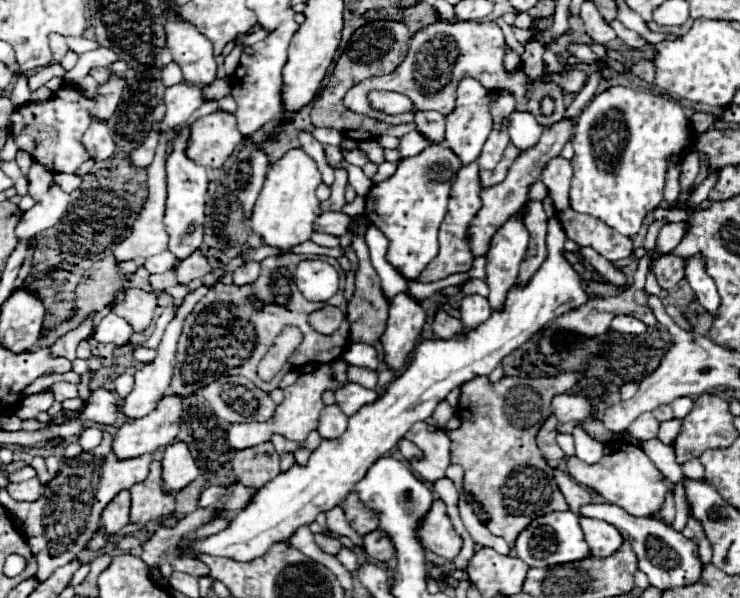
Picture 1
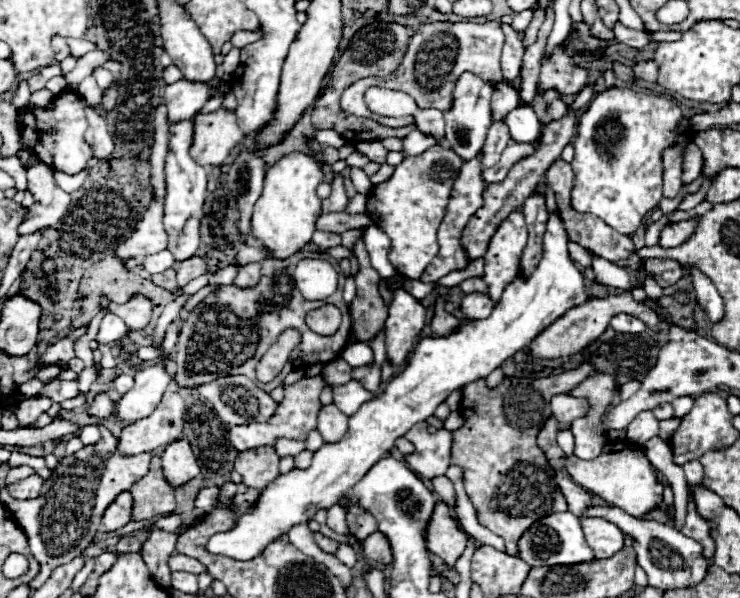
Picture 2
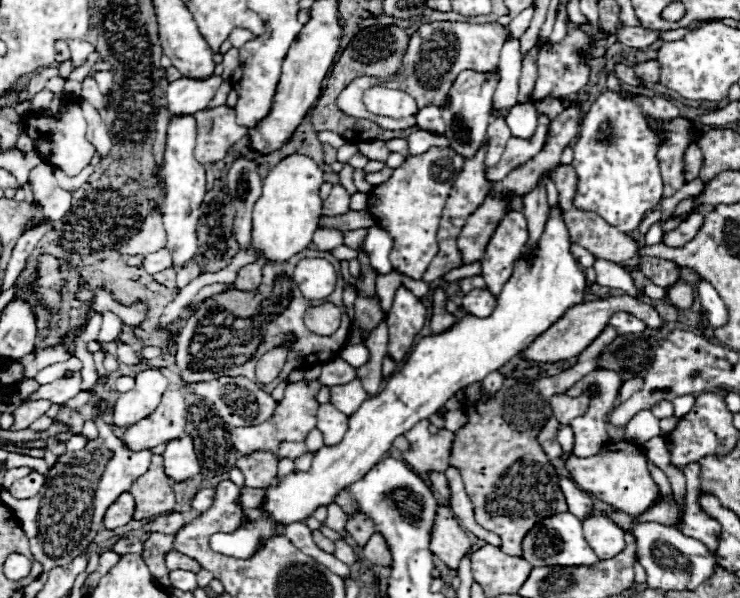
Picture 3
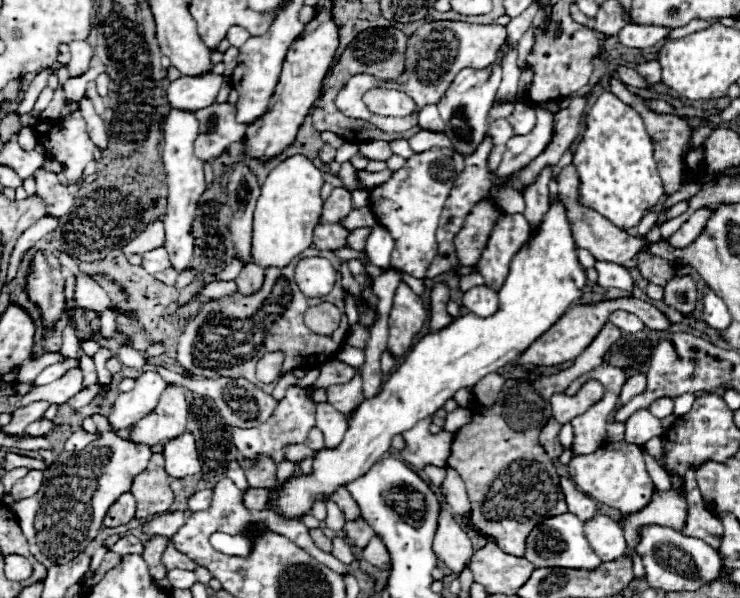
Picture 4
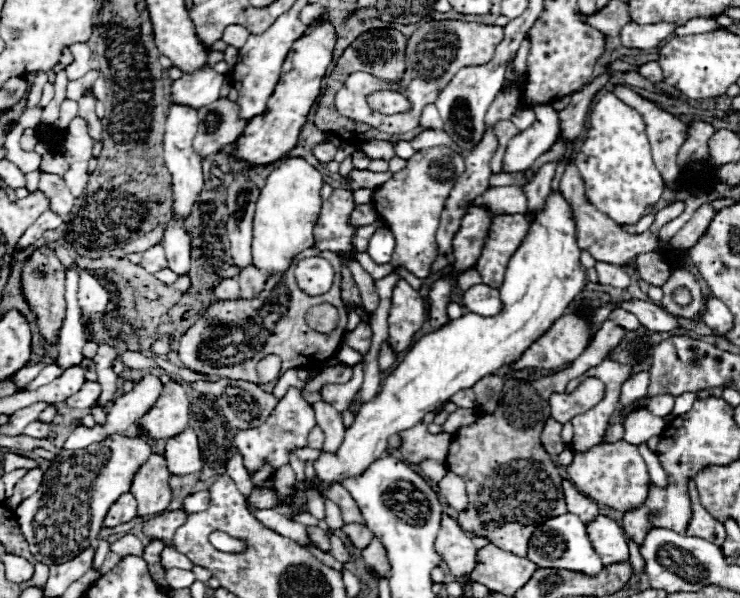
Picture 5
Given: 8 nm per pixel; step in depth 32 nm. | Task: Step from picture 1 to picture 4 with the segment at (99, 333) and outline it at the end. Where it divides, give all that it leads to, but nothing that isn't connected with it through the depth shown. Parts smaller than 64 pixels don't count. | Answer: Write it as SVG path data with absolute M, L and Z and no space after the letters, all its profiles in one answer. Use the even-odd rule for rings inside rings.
M102 312L100 324L100 338L112 338L118 332L118 318L114 312Z

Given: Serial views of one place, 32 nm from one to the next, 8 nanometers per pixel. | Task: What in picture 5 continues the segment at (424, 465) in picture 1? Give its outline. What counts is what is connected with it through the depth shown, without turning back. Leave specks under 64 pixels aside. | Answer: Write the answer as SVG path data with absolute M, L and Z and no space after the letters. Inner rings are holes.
M442 406L436 408L432 414L426 414L414 428L400 432L400 438L402 438L400 454L406 462L420 464L422 460L430 458L430 460L436 460L438 464L446 464L452 434L430 434L428 432L428 424L440 410Z

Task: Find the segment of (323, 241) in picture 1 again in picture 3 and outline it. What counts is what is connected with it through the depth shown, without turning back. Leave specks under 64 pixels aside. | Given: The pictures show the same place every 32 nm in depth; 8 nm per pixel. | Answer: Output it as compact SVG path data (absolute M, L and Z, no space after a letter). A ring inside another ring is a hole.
M316 230L312 244L318 250L332 250L336 246L342 246L342 232L340 230Z

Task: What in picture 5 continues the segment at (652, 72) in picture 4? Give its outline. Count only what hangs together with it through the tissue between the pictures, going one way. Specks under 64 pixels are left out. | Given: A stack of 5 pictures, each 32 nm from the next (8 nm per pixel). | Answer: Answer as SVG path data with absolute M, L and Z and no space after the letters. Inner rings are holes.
M646 62L646 64L642 64L642 66L638 68L638 72L640 72L644 78L648 78L650 82L662 82L662 68L660 68L658 62Z

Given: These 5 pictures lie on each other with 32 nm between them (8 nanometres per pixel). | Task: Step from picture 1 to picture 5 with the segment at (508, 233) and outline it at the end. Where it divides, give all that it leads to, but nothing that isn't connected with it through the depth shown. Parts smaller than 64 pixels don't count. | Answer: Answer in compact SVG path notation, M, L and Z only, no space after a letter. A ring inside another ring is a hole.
M502 214L494 218L484 250L476 262L476 270L480 272L486 286L502 286L508 260L520 248L528 228L530 224L524 214Z

